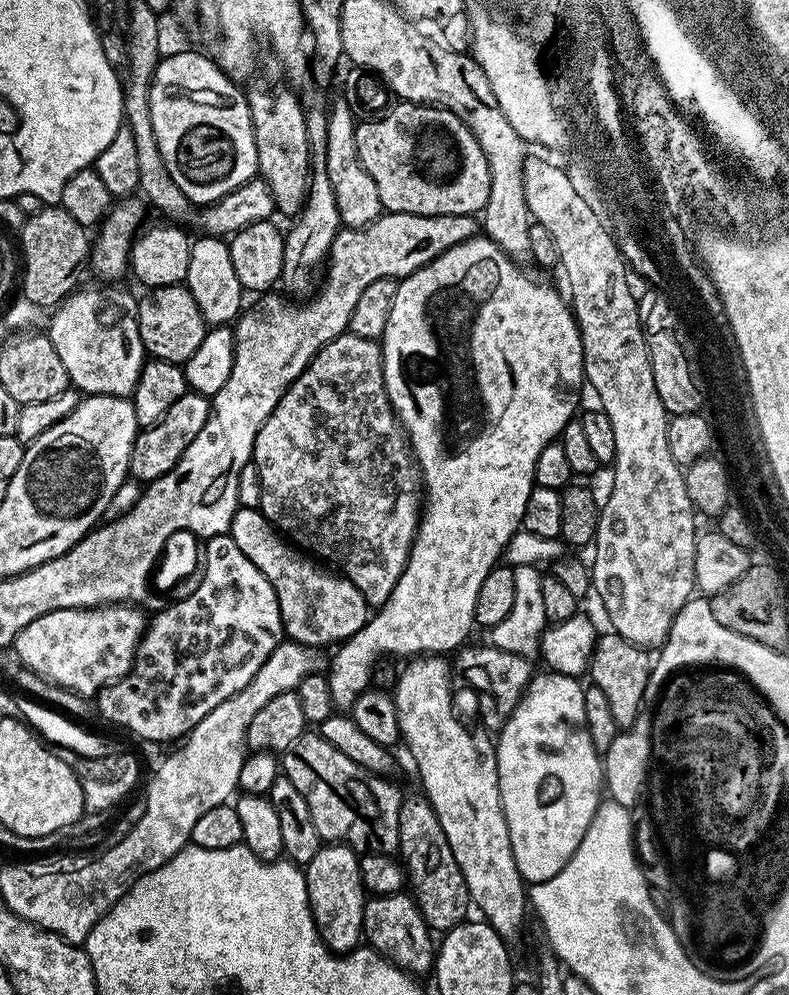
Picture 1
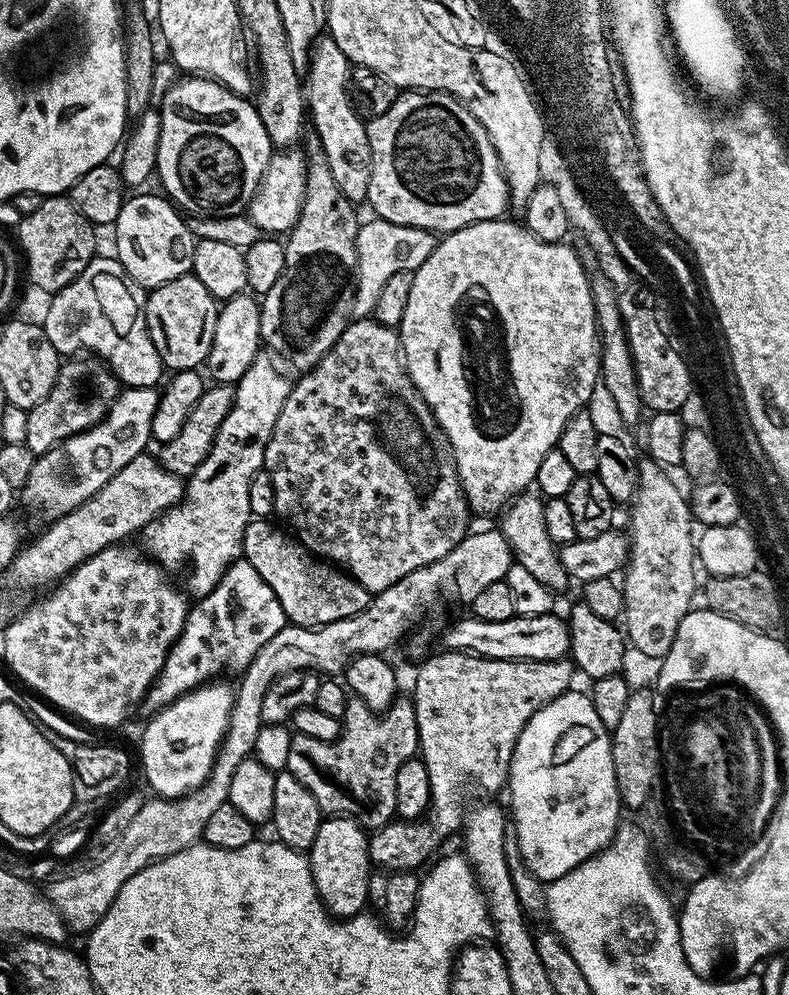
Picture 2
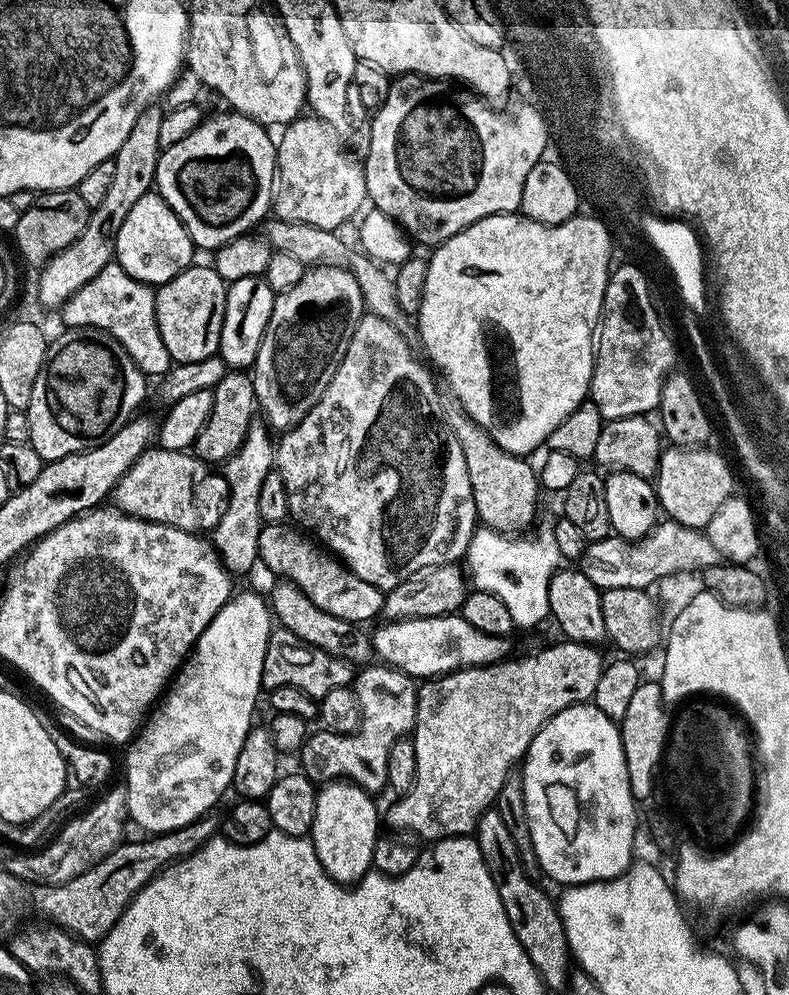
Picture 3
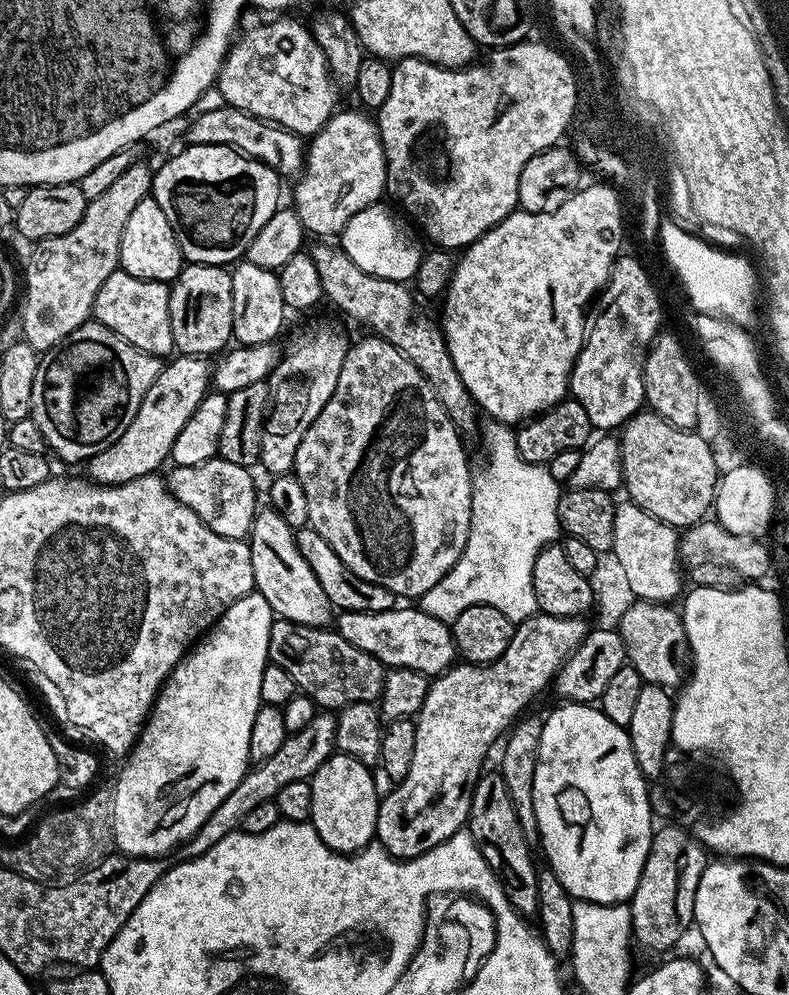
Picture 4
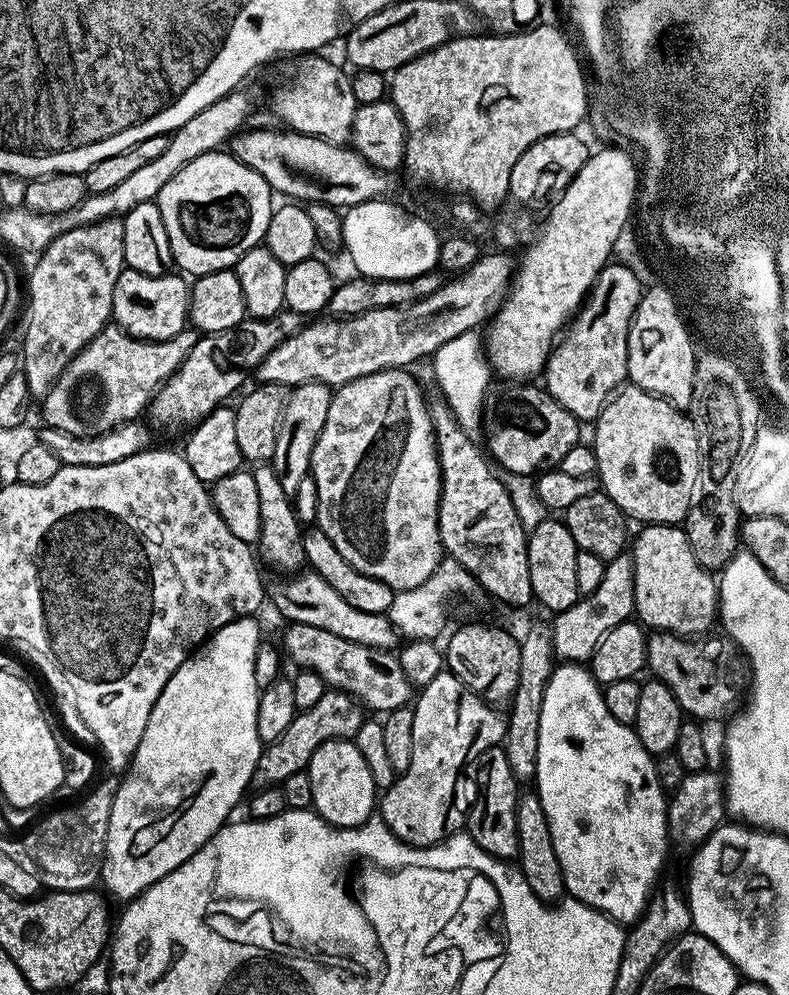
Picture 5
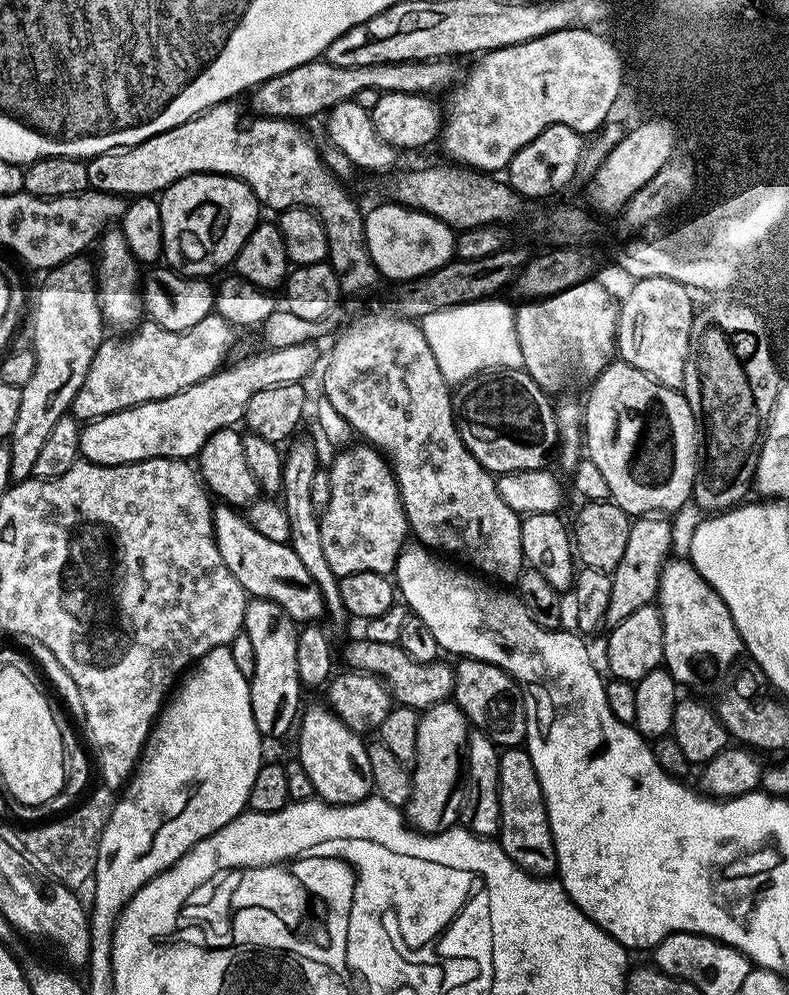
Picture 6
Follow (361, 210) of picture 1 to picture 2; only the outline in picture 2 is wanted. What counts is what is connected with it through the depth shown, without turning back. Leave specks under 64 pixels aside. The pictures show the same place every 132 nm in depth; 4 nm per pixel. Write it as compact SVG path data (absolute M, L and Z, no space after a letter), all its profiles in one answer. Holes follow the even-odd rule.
M324 34L316 41L306 73L306 112L314 135L326 150L326 162L330 162L330 174L338 182L338 190L353 202L367 201L372 173L372 155L368 125L356 112L350 95L350 65L346 54L338 50L338 42Z

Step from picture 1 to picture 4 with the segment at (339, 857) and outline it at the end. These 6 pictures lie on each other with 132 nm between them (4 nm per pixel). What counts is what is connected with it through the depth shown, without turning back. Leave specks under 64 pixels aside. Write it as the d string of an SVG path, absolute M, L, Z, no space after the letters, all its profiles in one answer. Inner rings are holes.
M336 752L311 778L312 828L330 846L330 850L355 854L367 844L373 843L378 822L378 810L381 797L376 796L376 780L373 769L366 767L358 758L350 758L346 754Z

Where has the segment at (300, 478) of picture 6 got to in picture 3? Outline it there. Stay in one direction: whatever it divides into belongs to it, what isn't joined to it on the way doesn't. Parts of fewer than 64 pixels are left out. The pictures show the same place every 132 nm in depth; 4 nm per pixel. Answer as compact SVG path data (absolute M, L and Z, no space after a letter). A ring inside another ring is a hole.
M327 266L309 267L298 278L290 290L276 293L274 310L270 310L270 322L266 322L266 334L262 334L262 346L258 346L256 361L250 369L256 406L263 423L269 429L283 434L293 428L316 405L318 398L330 386L330 378L334 378L334 370L346 358L346 350L350 346L350 338L358 326L358 322L366 314L362 290L358 290L358 282L354 274L346 268L330 268Z

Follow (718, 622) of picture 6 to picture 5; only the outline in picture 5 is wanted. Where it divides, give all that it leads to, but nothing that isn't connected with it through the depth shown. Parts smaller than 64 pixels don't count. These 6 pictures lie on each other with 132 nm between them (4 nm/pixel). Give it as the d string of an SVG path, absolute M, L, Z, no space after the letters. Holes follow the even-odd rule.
M644 524L641 529L637 536L635 533L630 544L634 566L635 615L639 623L648 630L672 632L676 636L689 638L700 638L711 633L708 631L711 630L712 623L717 623L720 606L717 577L703 568L698 558L694 558L694 550L690 550L690 542L683 527L674 524Z

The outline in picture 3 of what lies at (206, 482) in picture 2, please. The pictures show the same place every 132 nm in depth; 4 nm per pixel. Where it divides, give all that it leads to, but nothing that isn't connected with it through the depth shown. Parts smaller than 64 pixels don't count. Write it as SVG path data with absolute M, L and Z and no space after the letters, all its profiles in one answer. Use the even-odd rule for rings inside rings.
M253 423L240 449L222 468L223 478L228 483L228 502L218 526L210 533L210 543L220 555L225 568L233 574L248 572L252 567L257 567L260 558L258 534L262 521L258 514L258 494L262 490L262 478L266 478L266 474L274 468L274 440L268 435L269 429L263 423Z

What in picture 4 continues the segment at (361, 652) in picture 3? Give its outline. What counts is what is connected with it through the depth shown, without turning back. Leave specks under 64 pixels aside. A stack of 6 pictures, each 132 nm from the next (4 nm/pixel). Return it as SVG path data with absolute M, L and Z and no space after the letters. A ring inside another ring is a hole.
M270 506L257 511L248 549L254 566L255 591L260 592L266 602L270 602L273 617L311 628L327 628L333 623L334 609L326 598L326 590L322 590L322 582L314 578L314 570L310 570L306 558L302 558L296 545L295 531L286 526L282 514Z

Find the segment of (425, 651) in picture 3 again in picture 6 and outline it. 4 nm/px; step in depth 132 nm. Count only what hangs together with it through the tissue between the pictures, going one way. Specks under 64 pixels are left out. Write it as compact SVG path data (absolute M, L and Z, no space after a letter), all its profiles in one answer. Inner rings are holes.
M231 506L217 507L212 514L212 525L222 562L230 566L230 574L238 578L249 597L282 606L282 610L297 622L316 622L321 619L320 615L325 615L322 594L306 566L302 566L298 554L294 554L291 543L273 542L271 538L258 534L258 530L250 526L247 515Z

